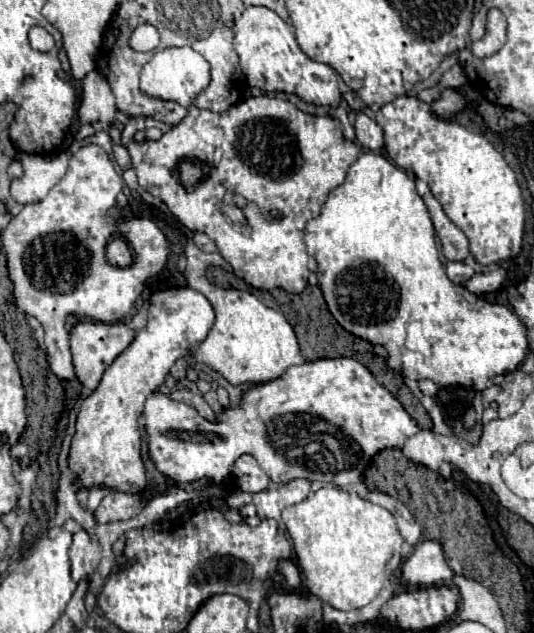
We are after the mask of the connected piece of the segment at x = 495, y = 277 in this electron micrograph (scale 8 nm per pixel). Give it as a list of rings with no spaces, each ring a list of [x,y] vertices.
[[[498,268],[494,272],[476,272],[468,282],[466,288],[472,294],[484,294],[496,290],[504,282],[504,268]]]

